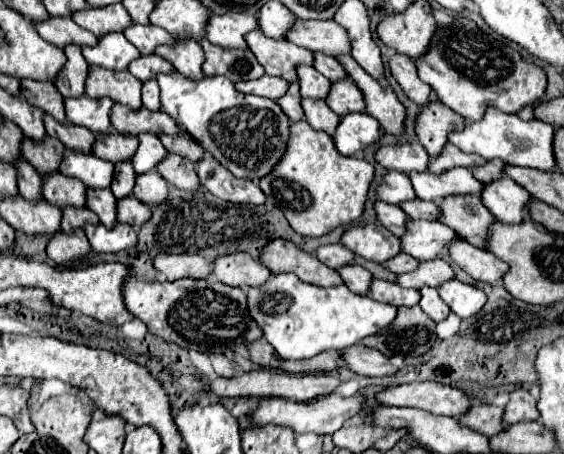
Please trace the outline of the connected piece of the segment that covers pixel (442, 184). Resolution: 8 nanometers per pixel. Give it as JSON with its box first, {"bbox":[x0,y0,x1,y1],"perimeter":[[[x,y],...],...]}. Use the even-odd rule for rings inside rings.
{"bbox":[409,168,481,202],"perimeter":[[[451,168],[441,174],[411,172],[409,180],[417,198],[439,202],[449,194],[481,194],[481,186],[467,168]]]}

